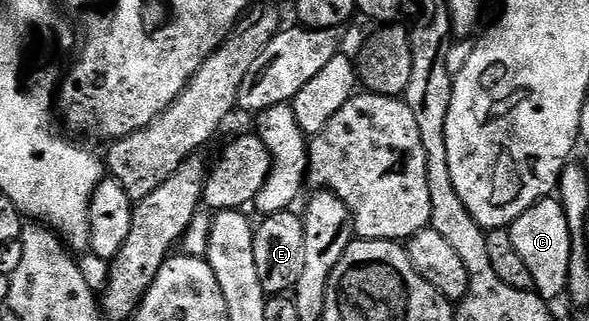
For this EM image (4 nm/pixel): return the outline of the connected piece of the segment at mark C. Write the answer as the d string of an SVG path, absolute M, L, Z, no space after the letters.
M538 201L512 223L509 232L517 255L521 255L525 267L529 267L529 275L533 275L534 292L548 303L554 303L559 296L564 296L571 266L571 228L560 201Z

